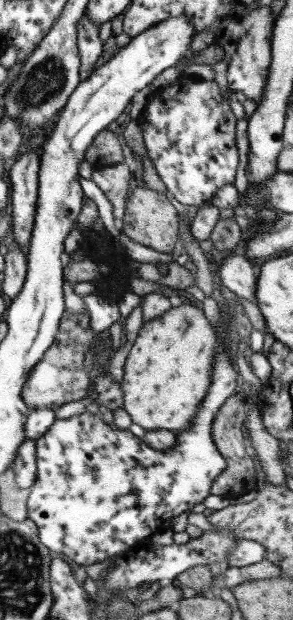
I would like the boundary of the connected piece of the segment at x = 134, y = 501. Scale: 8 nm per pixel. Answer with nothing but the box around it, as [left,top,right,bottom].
[27,316,240,566]

